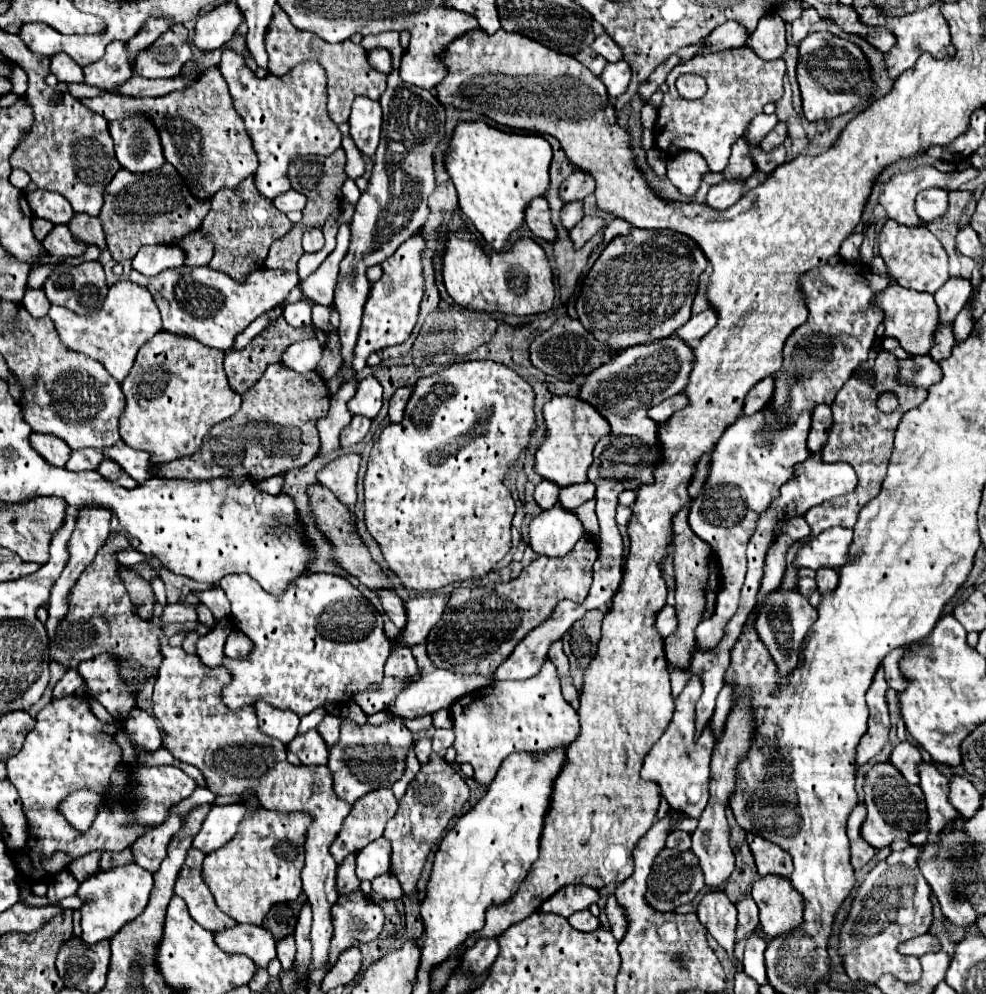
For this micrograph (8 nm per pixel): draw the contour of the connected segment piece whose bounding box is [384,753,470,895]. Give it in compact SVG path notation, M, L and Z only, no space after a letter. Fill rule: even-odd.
M432 753L428 765L424 763L418 775L410 781L408 791L400 801L398 813L390 819L384 831L384 837L392 843L392 851L394 851L390 857L390 871L400 881L402 891L406 895L412 895L416 891L422 867L434 843L438 843L444 837L450 821L462 811L468 797L470 797L470 789L462 779L462 775L456 773L452 765L446 763L444 757L440 757L438 753Z

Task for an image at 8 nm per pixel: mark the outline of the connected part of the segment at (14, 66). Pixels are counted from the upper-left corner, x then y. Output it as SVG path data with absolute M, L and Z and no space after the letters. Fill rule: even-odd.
M8 61L8 69L10 69L12 91L16 95L24 95L26 89L28 89L28 75L26 75L26 71L18 63L12 63L12 61Z

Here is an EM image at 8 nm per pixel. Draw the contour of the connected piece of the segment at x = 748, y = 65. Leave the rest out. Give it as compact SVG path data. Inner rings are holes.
M750 47L724 49L714 53L696 53L690 61L676 65L668 73L670 91L664 95L664 101L658 109L658 121L654 127L656 145L666 153L666 157L676 155L682 149L698 151L706 159L710 171L722 171L730 157L730 147L744 137L750 121L762 113L766 103L778 103L784 95L784 59L766 61L758 57ZM682 73L698 73L706 79L708 91L706 97L688 101L682 99L674 87L674 81Z

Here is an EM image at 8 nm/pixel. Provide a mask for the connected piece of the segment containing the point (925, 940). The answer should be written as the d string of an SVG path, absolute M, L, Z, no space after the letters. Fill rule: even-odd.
M932 933L918 935L918 937L902 943L902 947L898 947L898 951L902 951L904 955L914 955L914 957L922 957L924 953L934 953L934 951L940 951L940 949L942 949L940 939Z

